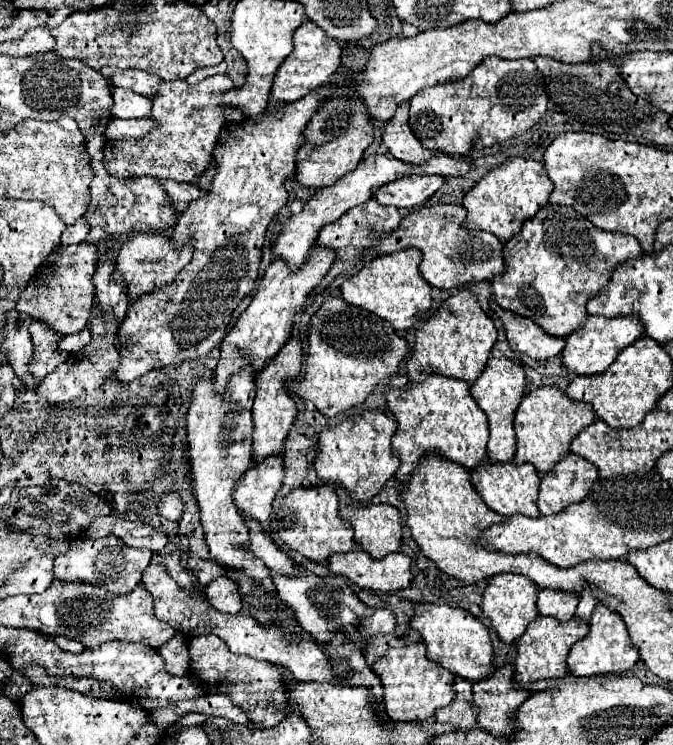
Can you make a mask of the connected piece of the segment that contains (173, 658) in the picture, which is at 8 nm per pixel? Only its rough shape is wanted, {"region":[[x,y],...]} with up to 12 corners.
{"region":[[176,633],[158,653],[170,675],[188,675],[186,637]]}

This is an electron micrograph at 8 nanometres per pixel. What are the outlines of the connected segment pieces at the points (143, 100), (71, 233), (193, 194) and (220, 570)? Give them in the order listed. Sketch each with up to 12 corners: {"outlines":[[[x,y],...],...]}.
{"outlines":[[[116,87],[112,117],[138,119],[150,115],[144,95]],[[83,219],[66,227],[61,244],[85,241],[89,225]],[[162,179],[174,209],[180,201],[180,213],[192,199],[202,195],[192,183]],[[188,559],[200,585],[208,585],[226,569],[212,561]]]}

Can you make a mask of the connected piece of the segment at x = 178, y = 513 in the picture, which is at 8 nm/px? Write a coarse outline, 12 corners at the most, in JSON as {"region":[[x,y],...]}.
{"region":[[178,493],[162,495],[158,513],[170,521],[184,515]]}

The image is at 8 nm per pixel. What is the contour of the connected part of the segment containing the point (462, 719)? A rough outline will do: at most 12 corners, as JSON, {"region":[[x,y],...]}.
{"region":[[456,677],[456,699],[436,711],[436,721],[474,729],[478,707],[472,681]]}

